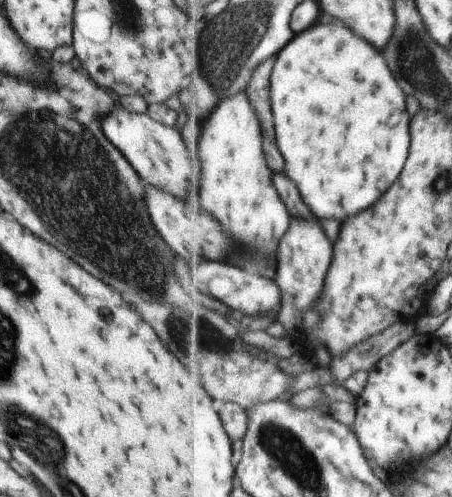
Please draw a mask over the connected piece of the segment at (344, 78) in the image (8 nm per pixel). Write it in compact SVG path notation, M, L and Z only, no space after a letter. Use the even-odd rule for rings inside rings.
M340 22L332 24L318 24L306 33L297 35L290 45L277 57L276 69L273 75L272 98L274 98L274 113L276 130L278 130L278 142L280 142L280 150L286 156L286 170L288 176L298 182L302 196L306 200L306 204L312 208L312 212L322 218L322 220L346 220L350 216L362 214L364 210L372 208L374 204L378 204L384 194L398 182L398 178L404 172L404 166L408 162L408 154L410 154L410 122L412 116L408 114L408 102L406 102L406 92L402 90L400 82L396 80L392 68L386 62L385 53L374 47L372 43L355 34L347 25Z

